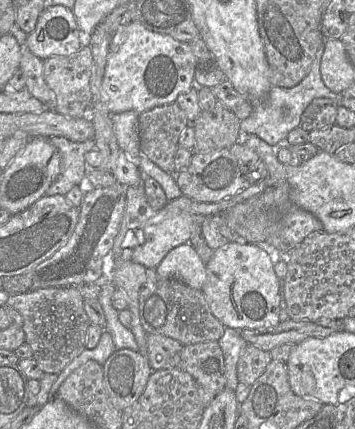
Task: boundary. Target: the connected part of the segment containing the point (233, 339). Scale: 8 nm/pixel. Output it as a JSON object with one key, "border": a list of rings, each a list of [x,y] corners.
{"border":[[[225,327],[223,335],[217,341],[225,359],[226,387],[234,391],[239,383],[237,364],[248,343],[241,336],[238,329]]]}

